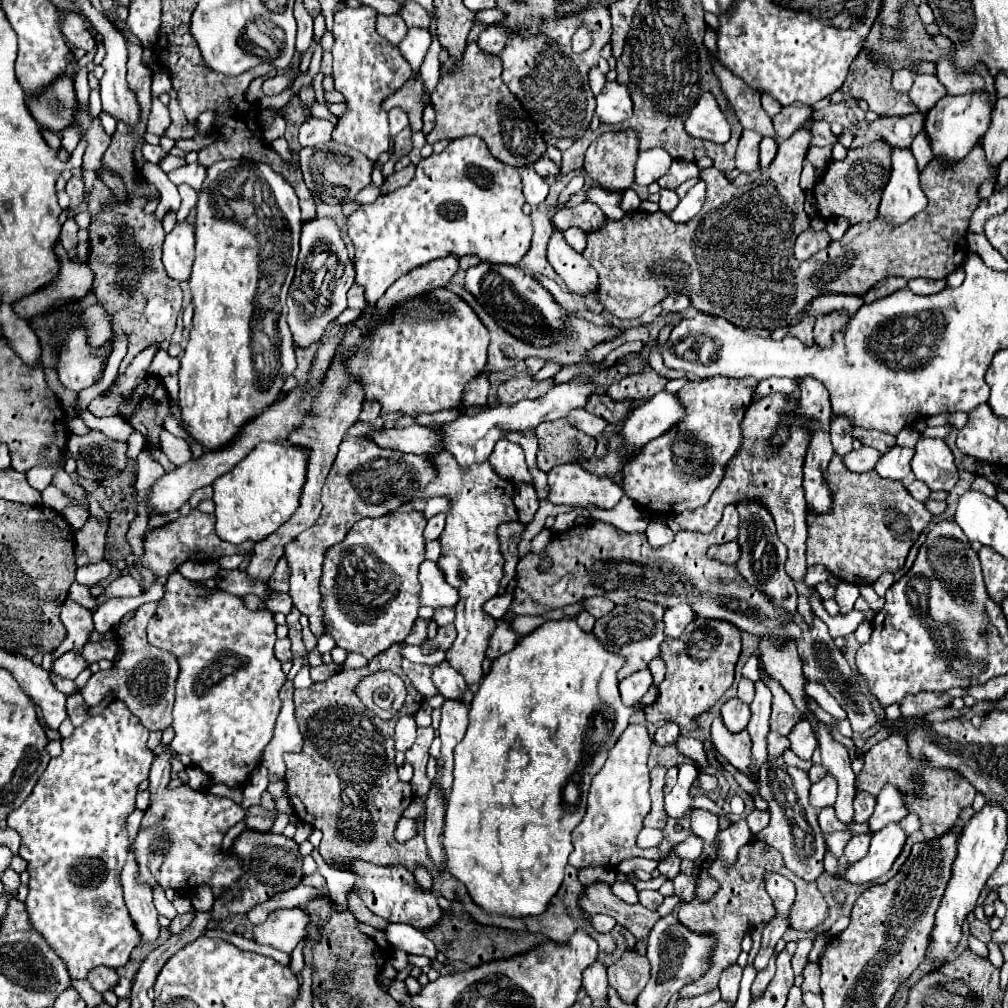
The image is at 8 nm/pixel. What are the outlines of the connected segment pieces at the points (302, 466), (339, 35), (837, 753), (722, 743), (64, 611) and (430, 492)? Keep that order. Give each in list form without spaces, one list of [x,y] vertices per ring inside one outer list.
[[[261,442],[231,472],[223,474],[213,484],[217,536],[225,542],[241,544],[247,540],[261,542],[265,536],[277,532],[277,528],[297,510],[301,488],[305,484],[307,454],[309,450],[301,446]]]
[[[367,6],[337,12],[333,26],[335,44],[331,48],[335,90],[345,98],[345,112],[337,118],[333,140],[363,152],[367,158],[379,158],[389,150],[389,120],[381,102],[413,76],[413,70],[399,48],[377,34],[375,18],[377,12]]]
[[[819,724],[819,742],[821,742],[821,758],[823,766],[829,774],[833,774],[839,782],[839,796],[837,796],[837,818],[843,824],[853,822],[853,796],[855,796],[855,774],[851,770],[851,758],[843,744],[835,742],[829,736],[829,728]]]
[[[715,718],[711,724],[711,742],[715,744],[717,752],[731,764],[735,766],[739,772],[743,772],[745,776],[753,776],[751,780],[757,782],[757,774],[751,774],[751,764],[753,764],[753,756],[751,756],[751,736],[749,732],[739,732],[733,734],[725,728],[721,718]]]
[[[69,598],[65,600],[65,604],[61,608],[61,622],[67,630],[67,636],[61,642],[61,646],[53,652],[53,658],[59,658],[69,650],[81,650],[89,642],[89,636],[95,630],[91,612],[79,604],[75,604]]]
[[[437,452],[437,456],[427,458],[433,468],[437,468],[437,476],[427,484],[425,492],[421,492],[421,496],[413,496],[413,500],[417,502],[443,496],[451,504],[451,510],[445,516],[445,528],[439,536],[441,556],[437,560],[437,566],[445,572],[445,580],[449,580],[449,584],[459,592],[455,610],[457,638],[447,650],[447,662],[465,676],[467,684],[479,684],[483,678],[481,664],[485,660],[487,640],[495,628],[495,620],[483,612],[483,604],[497,594],[503,570],[503,556],[499,552],[495,530],[503,522],[517,520],[517,508],[513,504],[515,486],[513,482],[501,478],[487,460],[461,468],[451,452]]]

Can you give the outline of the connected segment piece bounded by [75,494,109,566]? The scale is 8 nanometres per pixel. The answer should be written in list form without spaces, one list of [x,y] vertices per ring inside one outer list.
[[[87,494],[91,502],[91,512],[93,518],[85,522],[81,530],[75,534],[75,552],[77,552],[77,566],[85,564],[97,564],[103,560],[103,548],[105,548],[105,536],[107,536],[107,526],[101,524],[99,520],[109,520],[103,508],[95,502],[91,494]]]

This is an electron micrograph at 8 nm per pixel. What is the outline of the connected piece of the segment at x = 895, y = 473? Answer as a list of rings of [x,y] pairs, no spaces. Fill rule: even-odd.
[[[891,448],[889,452],[885,452],[881,456],[881,460],[877,462],[875,470],[883,476],[883,478],[891,478],[891,480],[903,480],[909,472],[911,472],[911,462],[913,458],[913,448]]]

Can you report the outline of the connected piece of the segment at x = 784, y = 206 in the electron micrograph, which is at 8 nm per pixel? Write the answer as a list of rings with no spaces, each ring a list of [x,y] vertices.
[[[807,126],[799,128],[789,140],[779,144],[777,156],[763,176],[745,184],[733,186],[725,180],[725,176],[715,170],[707,168],[701,172],[701,180],[707,184],[707,198],[705,208],[683,224],[673,224],[665,212],[647,214],[641,210],[627,212],[623,220],[607,220],[605,228],[599,232],[591,232],[587,236],[587,248],[583,256],[599,274],[599,292],[589,294],[587,298],[603,304],[607,312],[617,318],[637,318],[647,308],[659,304],[669,294],[685,294],[699,312],[709,316],[721,316],[737,328],[765,328],[775,330],[781,326],[791,326],[795,320],[805,316],[807,306],[817,296],[825,294],[855,294],[863,296],[875,282],[889,278],[889,276],[903,276],[907,280],[913,278],[947,278],[955,268],[961,266],[961,250],[963,260],[969,252],[965,242],[965,232],[969,228],[969,218],[973,210],[979,206],[981,198],[977,194],[979,184],[991,176],[991,168],[985,160],[983,148],[977,144],[955,168],[943,170],[939,160],[931,160],[925,170],[921,172],[921,190],[929,196],[929,210],[919,212],[911,220],[907,220],[899,228],[889,228],[883,224],[881,218],[871,222],[863,222],[851,226],[841,240],[831,242],[829,248],[821,250],[819,254],[811,256],[805,262],[799,262],[793,254],[793,240],[807,228],[807,214],[803,212],[805,194],[799,188],[799,174],[803,158],[809,150],[811,132]]]

